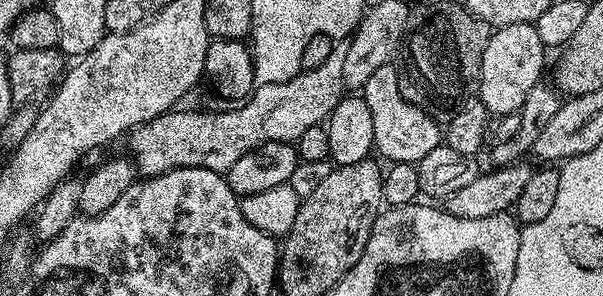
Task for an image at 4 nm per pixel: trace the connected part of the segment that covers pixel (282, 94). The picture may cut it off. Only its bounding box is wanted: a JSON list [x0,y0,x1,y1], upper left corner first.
[131,48,346,178]

